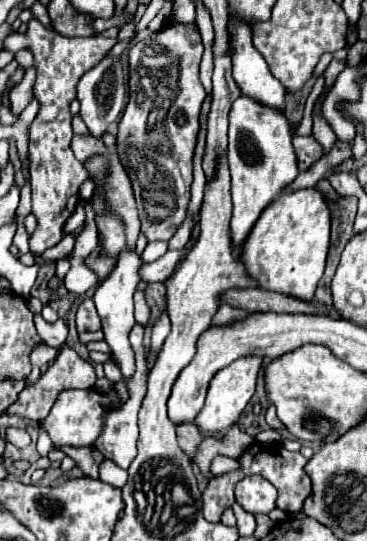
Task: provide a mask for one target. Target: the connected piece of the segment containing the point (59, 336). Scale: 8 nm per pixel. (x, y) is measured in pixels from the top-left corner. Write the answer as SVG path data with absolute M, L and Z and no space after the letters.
M40 315L34 317L34 323L36 323L36 331L38 335L42 337L42 341L50 347L60 347L68 335L68 327L66 327L66 321L64 319L58 319L56 323L46 323Z

